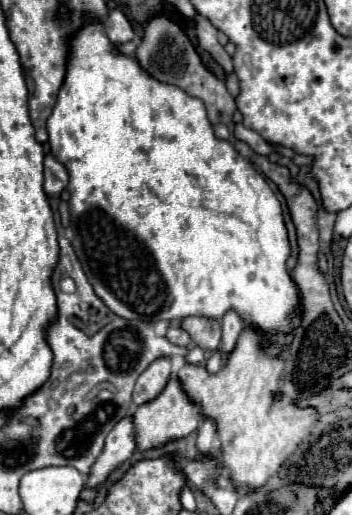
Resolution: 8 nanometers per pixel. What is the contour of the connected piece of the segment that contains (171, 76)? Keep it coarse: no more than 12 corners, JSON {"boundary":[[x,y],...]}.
{"boundary":[[153,17],[135,53],[155,79],[201,99],[213,125],[237,109],[179,25]]}

